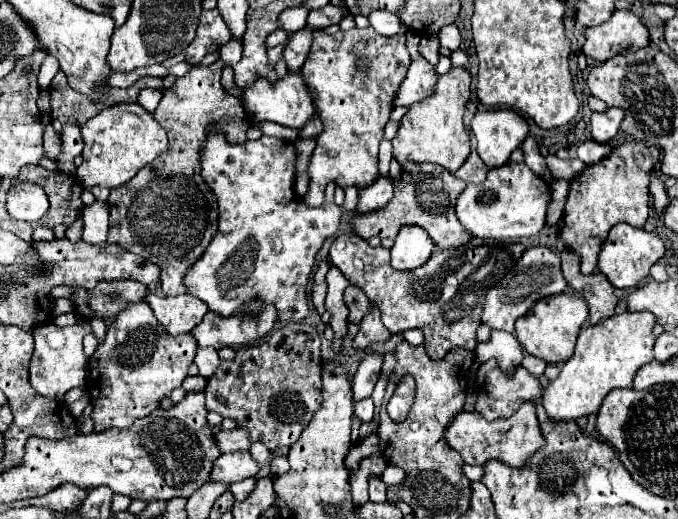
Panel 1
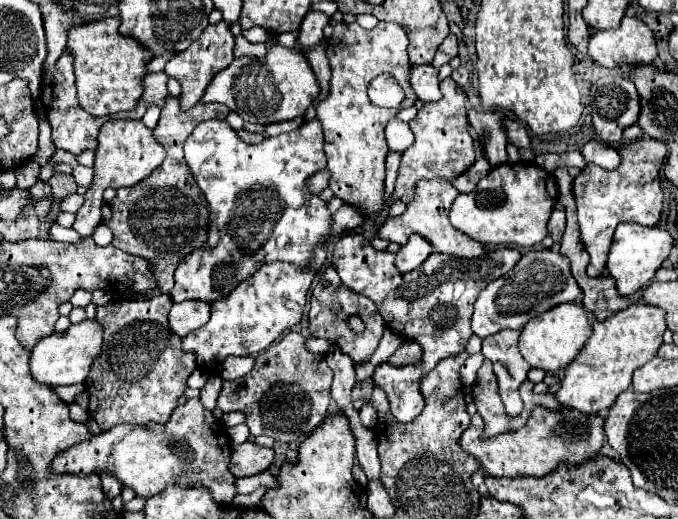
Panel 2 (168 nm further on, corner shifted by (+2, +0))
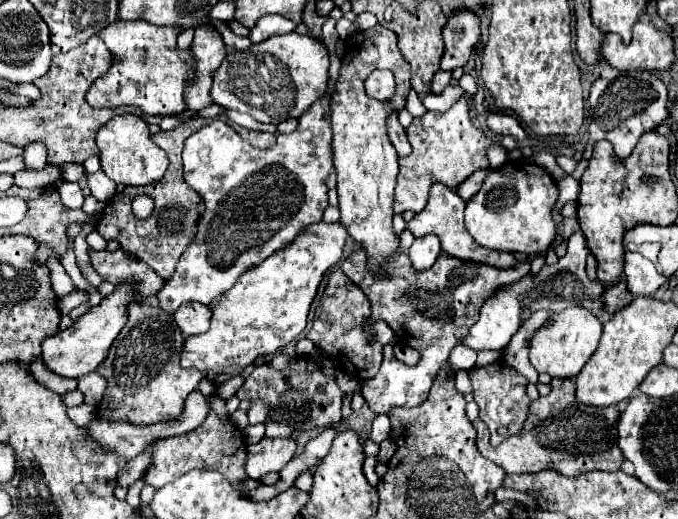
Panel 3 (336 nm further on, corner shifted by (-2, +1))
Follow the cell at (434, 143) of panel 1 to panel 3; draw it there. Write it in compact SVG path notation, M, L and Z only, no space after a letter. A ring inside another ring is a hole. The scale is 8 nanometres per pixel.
M464 97L446 113L428 111L424 117L416 117L412 125L406 127L406 135L412 145L412 153L408 157L400 157L394 213L404 213L408 209L420 213L426 207L428 191L434 183L444 183L446 187L456 189L474 171L490 169L486 151L492 141L472 123L468 115L468 101Z

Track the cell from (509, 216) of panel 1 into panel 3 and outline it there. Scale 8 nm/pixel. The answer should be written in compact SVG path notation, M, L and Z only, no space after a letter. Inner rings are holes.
M528 161L522 165L508 163L504 169L490 169L482 189L466 203L466 229L474 241L486 249L538 255L544 253L556 237L552 219L556 199L558 187L542 167Z

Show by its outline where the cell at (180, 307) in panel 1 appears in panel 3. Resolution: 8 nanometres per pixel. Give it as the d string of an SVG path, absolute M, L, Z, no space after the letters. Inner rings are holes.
M184 303L176 309L174 317L186 337L204 333L210 327L210 307L202 303Z

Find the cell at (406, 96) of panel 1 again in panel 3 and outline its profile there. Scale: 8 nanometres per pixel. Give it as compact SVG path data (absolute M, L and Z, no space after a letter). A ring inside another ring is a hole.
M438 71L436 77L434 77L434 81L432 81L432 93L442 93L442 89L450 83L450 79L452 79L450 73L446 73L446 71Z

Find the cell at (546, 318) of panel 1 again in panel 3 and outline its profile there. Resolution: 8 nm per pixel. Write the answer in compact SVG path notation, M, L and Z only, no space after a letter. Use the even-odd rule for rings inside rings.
M568 307L562 313L552 313L550 319L532 335L530 341L530 363L538 373L548 373L558 379L572 379L582 371L586 361L598 347L598 339L602 335L602 323L596 315L586 311L584 307Z

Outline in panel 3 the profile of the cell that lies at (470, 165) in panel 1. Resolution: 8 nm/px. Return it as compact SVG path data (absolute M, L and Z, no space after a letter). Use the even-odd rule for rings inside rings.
M476 171L476 173L472 173L472 175L470 175L470 177L456 189L456 193L458 193L464 201L472 199L472 197L480 191L484 177L486 177L486 171Z

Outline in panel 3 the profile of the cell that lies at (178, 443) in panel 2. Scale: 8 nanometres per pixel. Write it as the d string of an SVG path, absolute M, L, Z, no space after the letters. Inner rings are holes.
M214 411L208 415L208 419L200 427L196 427L196 431L176 435L170 439L160 439L160 441L152 443L150 451L152 451L154 461L144 475L144 483L152 485L156 489L164 487L166 483L176 481L180 475L192 471L192 469L210 469L210 471L218 469L232 483L246 477L246 471L244 471L246 445L242 439L242 431L238 427L234 427L230 421L224 425L224 421Z

